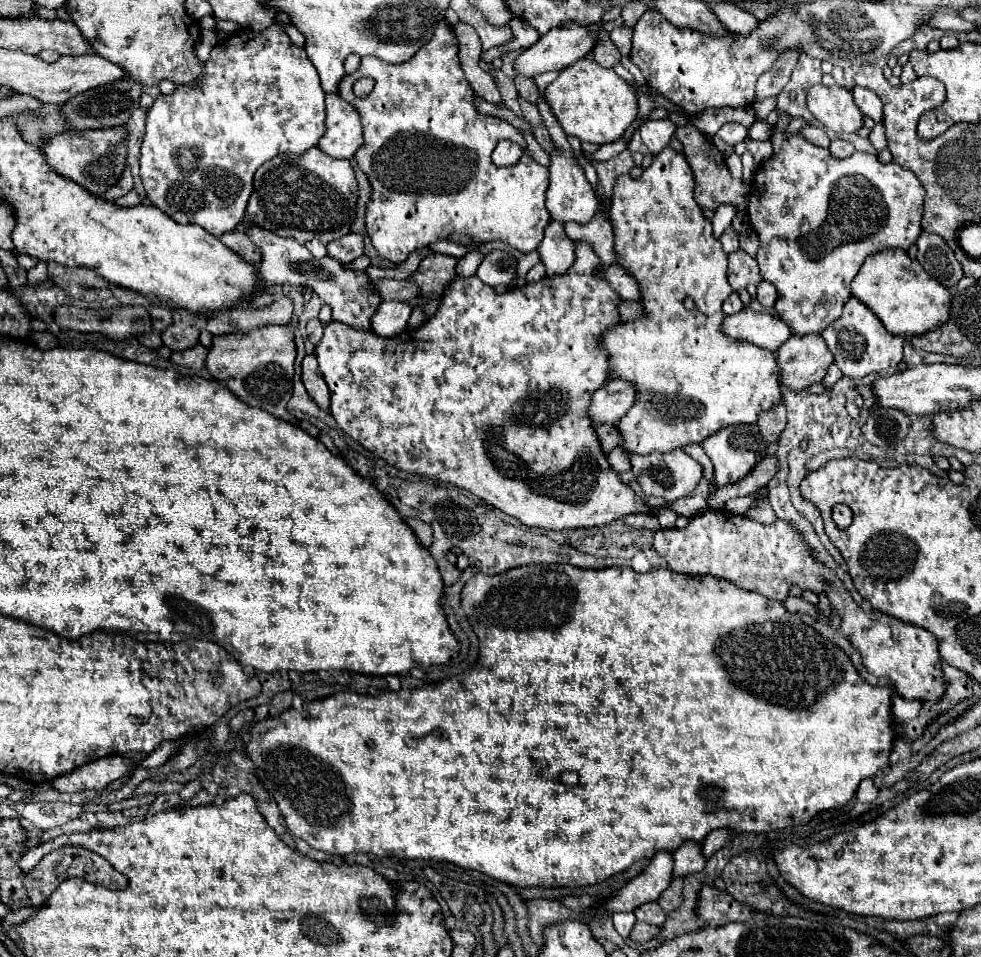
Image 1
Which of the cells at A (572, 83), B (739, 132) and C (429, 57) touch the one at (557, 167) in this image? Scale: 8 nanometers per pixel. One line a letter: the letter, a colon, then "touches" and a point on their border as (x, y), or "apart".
A: touches (553, 115)
B: apart
C: touches (546, 193)

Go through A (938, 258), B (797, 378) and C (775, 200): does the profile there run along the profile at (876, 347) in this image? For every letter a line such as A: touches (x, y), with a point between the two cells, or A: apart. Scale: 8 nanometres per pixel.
A: apart
B: touches (827, 347)
C: touches (837, 318)

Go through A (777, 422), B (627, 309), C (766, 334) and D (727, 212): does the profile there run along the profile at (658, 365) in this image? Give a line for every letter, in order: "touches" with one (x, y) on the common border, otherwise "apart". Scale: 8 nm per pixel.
A: touches (767, 410)
B: touches (638, 317)
C: touches (744, 340)
D: touches (712, 230)

